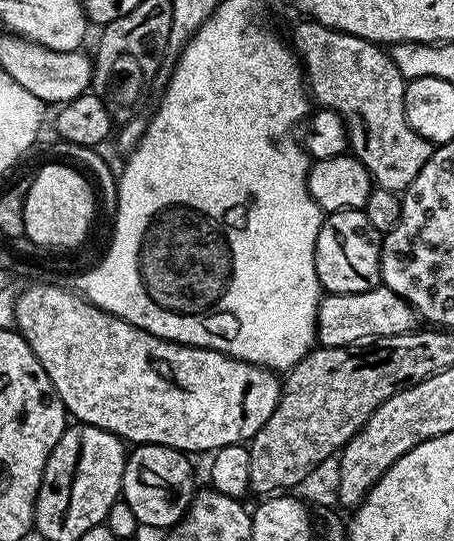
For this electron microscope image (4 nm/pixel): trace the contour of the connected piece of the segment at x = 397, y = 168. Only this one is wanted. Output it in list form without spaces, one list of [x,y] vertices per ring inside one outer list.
[[[301,19],[294,27],[291,45],[303,66],[303,76],[312,100],[316,104],[318,101],[317,105],[321,109],[330,109],[342,117],[352,156],[361,161],[363,167],[367,167],[380,188],[390,189],[395,194],[404,191],[413,182],[415,175],[423,171],[423,163],[431,159],[435,146],[415,132],[411,123],[407,123],[403,107],[407,78],[399,71],[399,67],[395,67],[392,56],[374,42],[364,41],[350,33],[341,33],[312,19]]]

